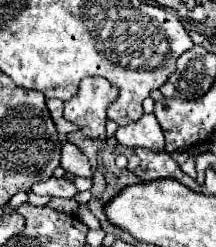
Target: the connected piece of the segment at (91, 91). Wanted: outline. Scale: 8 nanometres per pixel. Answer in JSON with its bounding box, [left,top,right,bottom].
[64,78,116,140]

